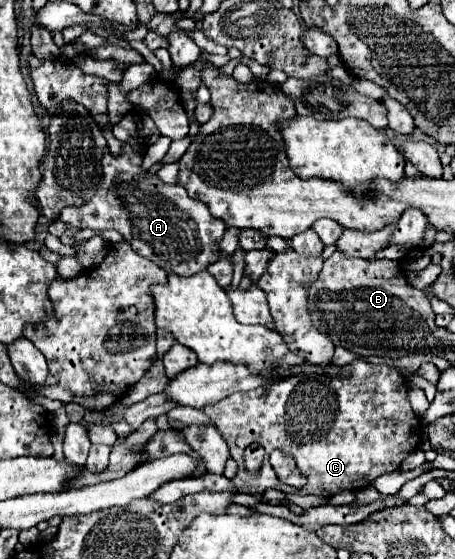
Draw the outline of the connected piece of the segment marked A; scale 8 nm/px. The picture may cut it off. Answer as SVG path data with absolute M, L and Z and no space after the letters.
M133 137L123 145L123 151L119 155L111 155L109 147L105 149L101 167L103 167L103 181L97 185L97 193L91 197L91 201L85 201L83 205L71 205L59 213L59 219L67 223L73 229L115 229L123 235L123 239L143 257L149 257L155 265L165 269L167 273L175 275L193 275L197 271L203 271L211 263L211 255L219 251L219 241L225 233L223 221L211 217L207 205L203 201L195 201L187 195L183 185L169 185L159 179L159 175L153 175L141 167L143 163L143 147L131 145Z

